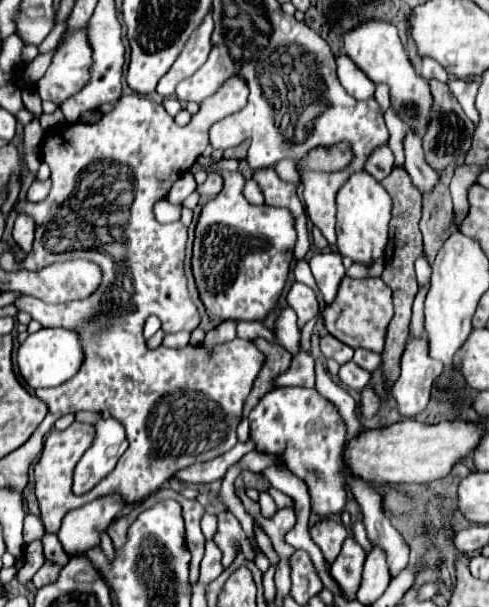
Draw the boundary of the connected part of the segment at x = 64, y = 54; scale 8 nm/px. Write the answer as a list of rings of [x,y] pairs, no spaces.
[[[85,30],[71,34],[53,56],[45,76],[37,82],[41,100],[63,104],[71,94],[79,92],[89,82],[91,62],[91,46]]]

